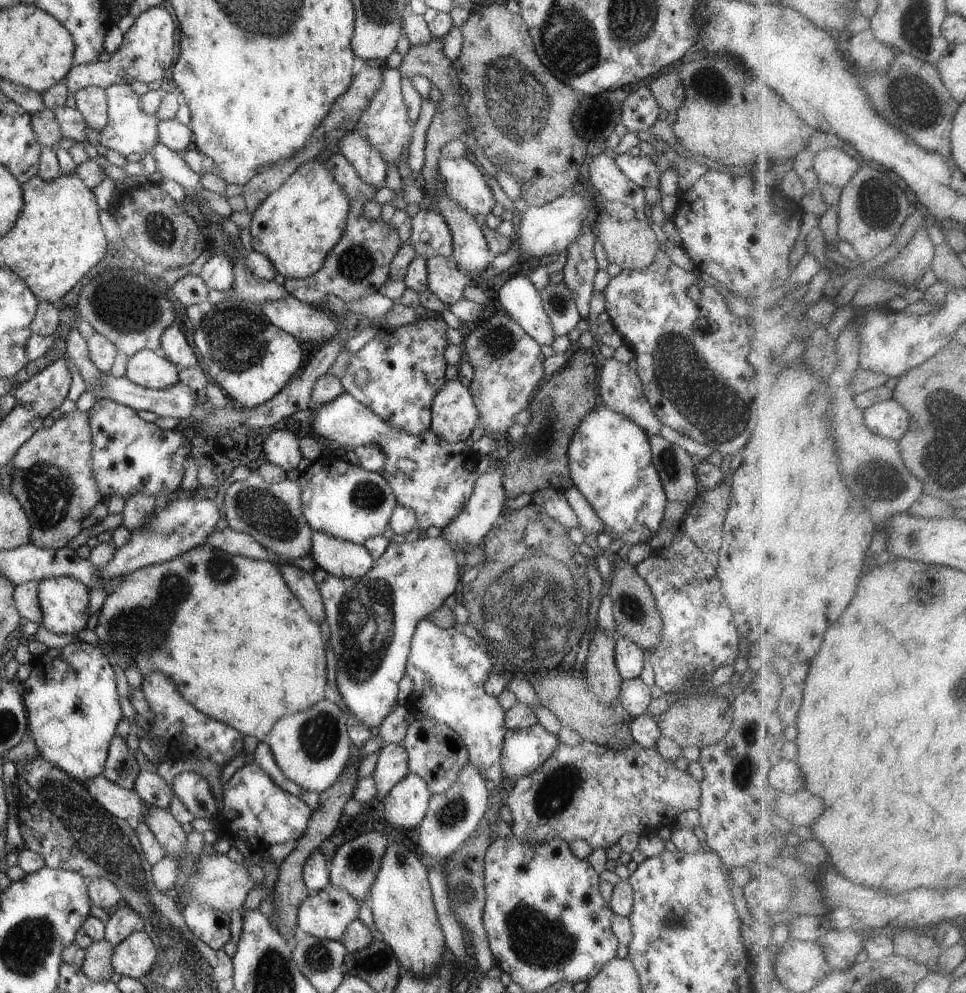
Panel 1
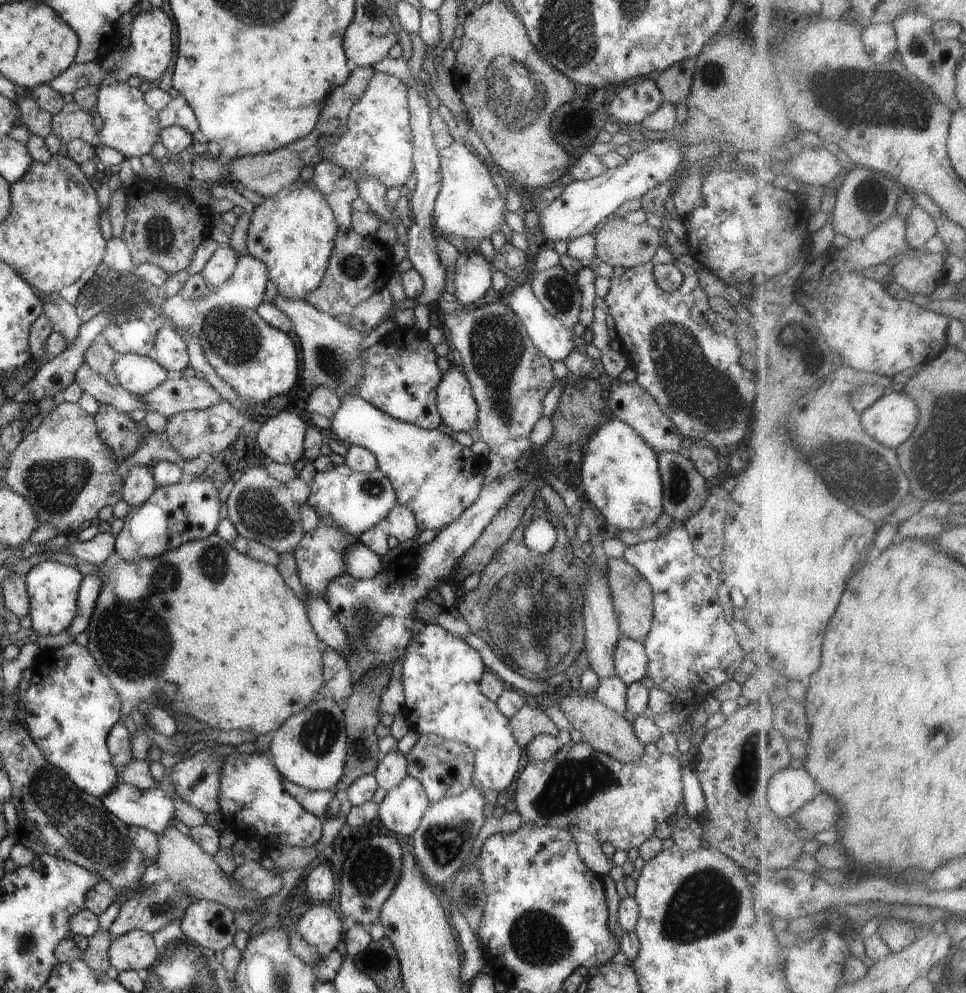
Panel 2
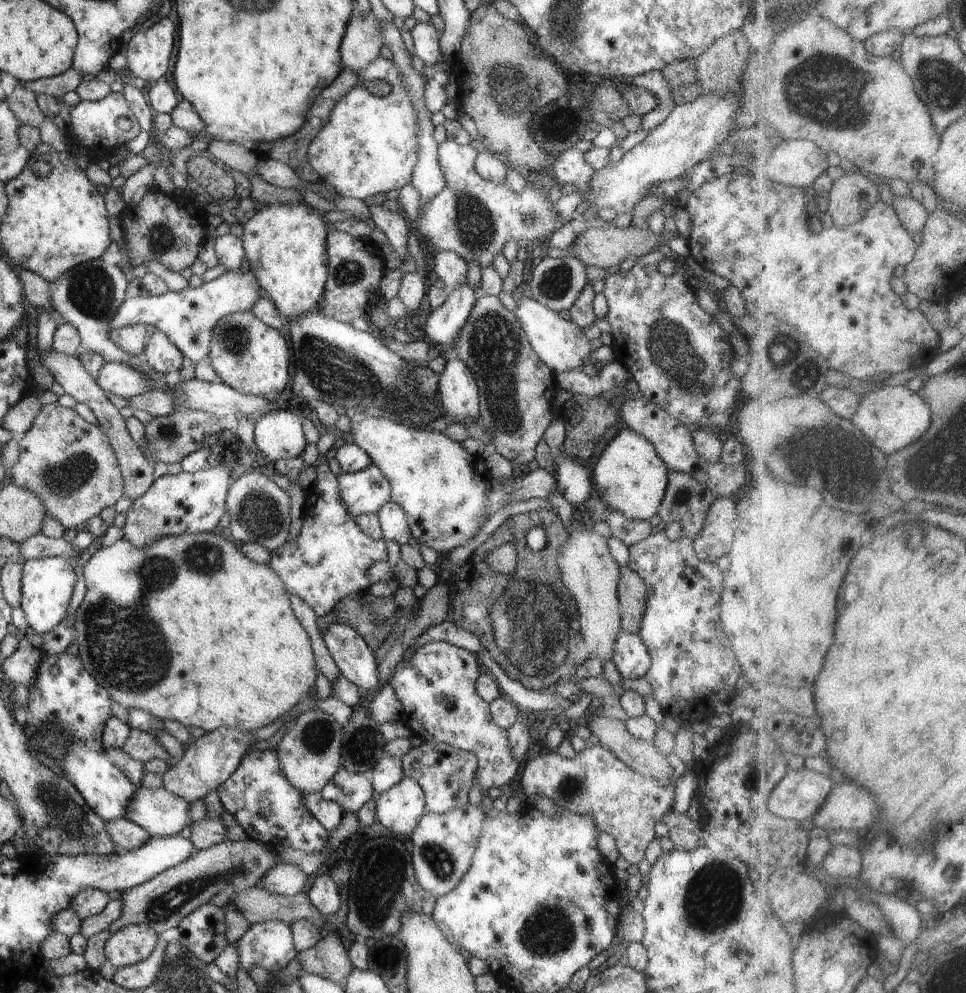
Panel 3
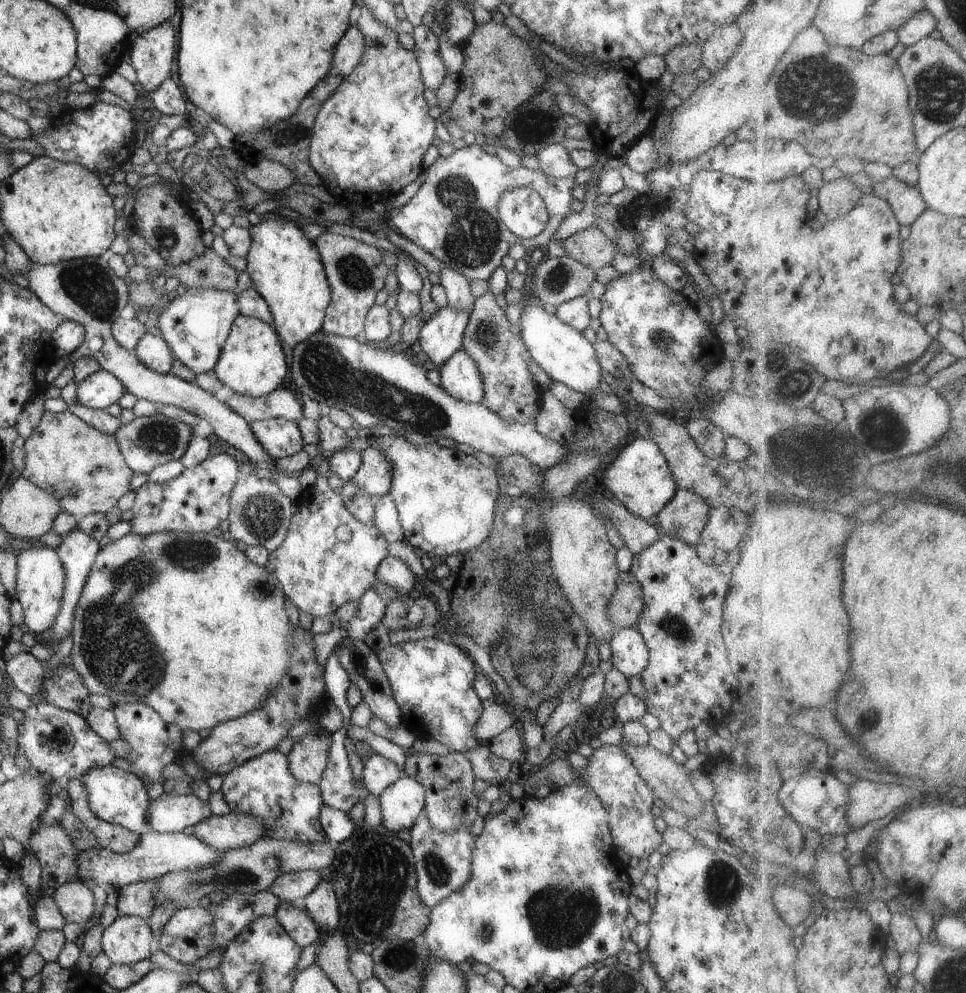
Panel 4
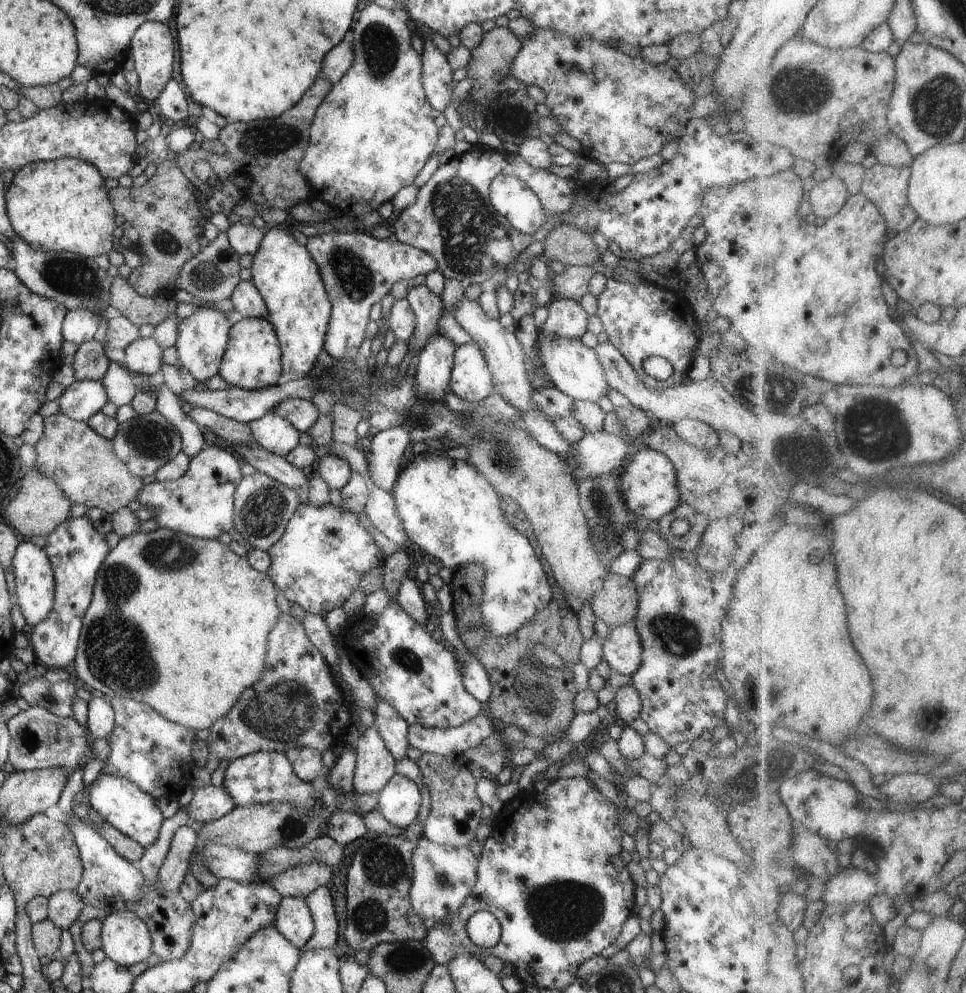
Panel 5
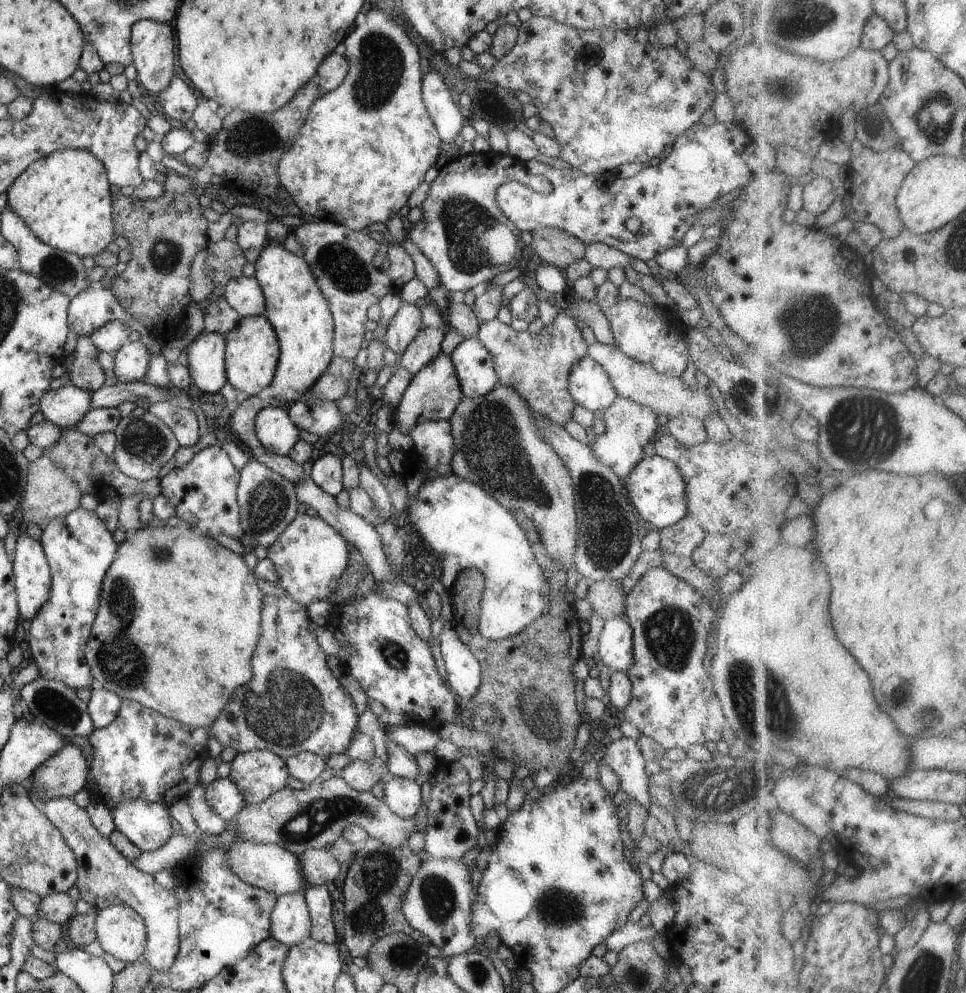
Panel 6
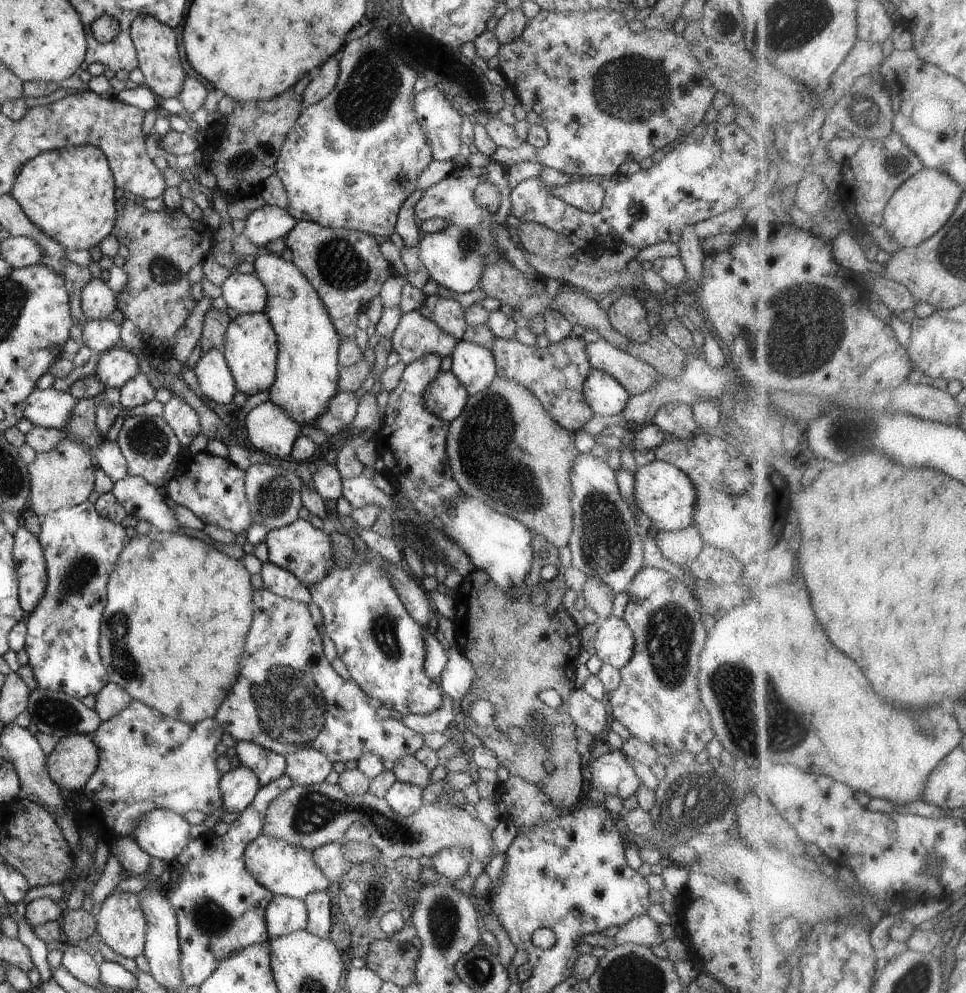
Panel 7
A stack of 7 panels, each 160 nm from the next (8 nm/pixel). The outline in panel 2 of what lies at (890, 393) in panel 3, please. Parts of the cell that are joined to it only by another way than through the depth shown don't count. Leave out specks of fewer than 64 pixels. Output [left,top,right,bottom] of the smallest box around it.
[863,391,921,448]

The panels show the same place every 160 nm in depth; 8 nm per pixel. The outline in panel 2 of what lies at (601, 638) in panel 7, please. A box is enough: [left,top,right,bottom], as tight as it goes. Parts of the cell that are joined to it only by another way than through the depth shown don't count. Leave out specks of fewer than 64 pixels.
[615,636,647,685]

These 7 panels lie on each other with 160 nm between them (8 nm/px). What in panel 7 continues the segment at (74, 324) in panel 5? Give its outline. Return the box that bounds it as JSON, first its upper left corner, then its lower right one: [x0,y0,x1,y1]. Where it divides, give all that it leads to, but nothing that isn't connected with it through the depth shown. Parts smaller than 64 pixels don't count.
[81,278,118,320]

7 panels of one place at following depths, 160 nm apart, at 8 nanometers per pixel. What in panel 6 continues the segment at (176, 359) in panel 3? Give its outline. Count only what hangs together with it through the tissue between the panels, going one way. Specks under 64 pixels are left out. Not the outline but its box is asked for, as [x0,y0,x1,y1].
[114,341,150,383]

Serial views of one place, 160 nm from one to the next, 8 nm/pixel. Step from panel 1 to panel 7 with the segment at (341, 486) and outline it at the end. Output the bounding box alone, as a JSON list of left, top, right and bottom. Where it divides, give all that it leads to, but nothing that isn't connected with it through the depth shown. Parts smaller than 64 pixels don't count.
[423,371,469,422]

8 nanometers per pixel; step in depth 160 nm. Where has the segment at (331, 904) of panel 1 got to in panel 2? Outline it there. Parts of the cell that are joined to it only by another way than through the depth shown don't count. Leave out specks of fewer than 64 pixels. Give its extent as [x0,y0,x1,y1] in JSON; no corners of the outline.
[295,902,342,953]

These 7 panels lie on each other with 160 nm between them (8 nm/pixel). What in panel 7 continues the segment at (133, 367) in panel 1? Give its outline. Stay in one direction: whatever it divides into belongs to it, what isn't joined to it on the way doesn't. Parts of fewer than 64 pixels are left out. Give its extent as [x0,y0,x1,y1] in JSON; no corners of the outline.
[23,389,79,430]

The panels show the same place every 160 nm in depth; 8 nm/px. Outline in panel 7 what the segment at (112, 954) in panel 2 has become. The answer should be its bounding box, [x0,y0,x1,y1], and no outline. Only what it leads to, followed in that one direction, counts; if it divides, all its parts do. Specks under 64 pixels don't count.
[95,892,147,959]

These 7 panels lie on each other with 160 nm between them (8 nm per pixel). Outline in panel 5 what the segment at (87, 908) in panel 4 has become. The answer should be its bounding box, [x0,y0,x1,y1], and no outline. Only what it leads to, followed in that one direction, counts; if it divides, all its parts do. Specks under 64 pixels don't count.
[47,891,85,929]

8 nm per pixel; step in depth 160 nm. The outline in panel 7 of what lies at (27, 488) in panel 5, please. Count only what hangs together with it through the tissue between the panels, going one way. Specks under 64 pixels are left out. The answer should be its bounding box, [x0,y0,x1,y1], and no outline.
[26,438,97,518]

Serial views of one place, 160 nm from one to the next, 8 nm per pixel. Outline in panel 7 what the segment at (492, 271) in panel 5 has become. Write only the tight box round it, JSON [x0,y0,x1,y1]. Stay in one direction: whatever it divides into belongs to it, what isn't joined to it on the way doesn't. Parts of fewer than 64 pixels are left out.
[416,160,605,294]

